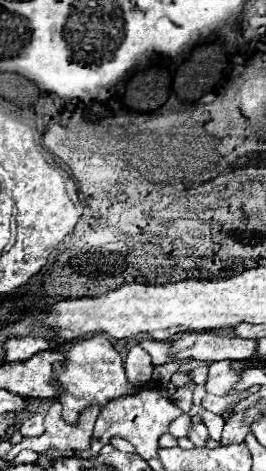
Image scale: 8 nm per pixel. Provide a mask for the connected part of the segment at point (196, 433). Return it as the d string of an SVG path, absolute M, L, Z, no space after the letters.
M191 423L191 427L189 427L189 433L187 433L187 437L193 441L193 445L195 447L203 447L205 445L205 441L207 441L207 427L205 425L201 425L201 423Z

